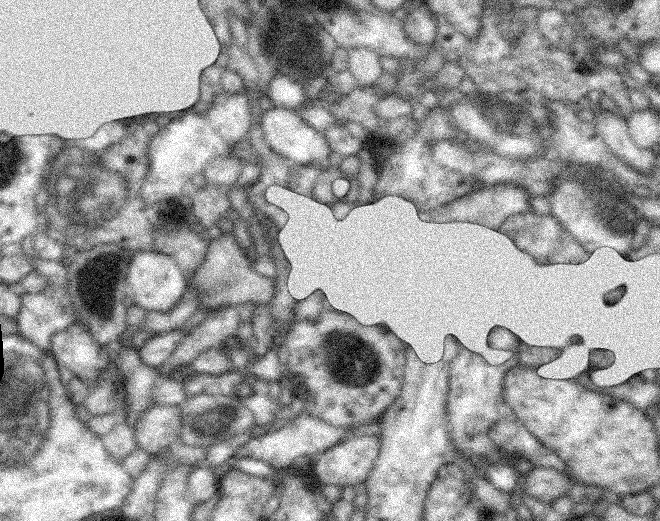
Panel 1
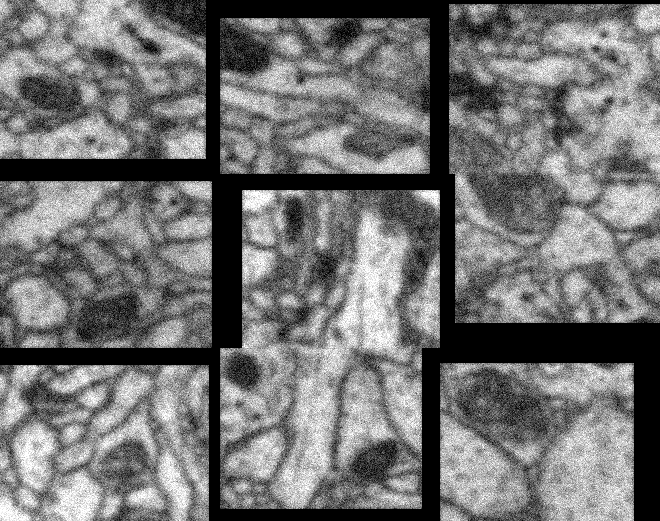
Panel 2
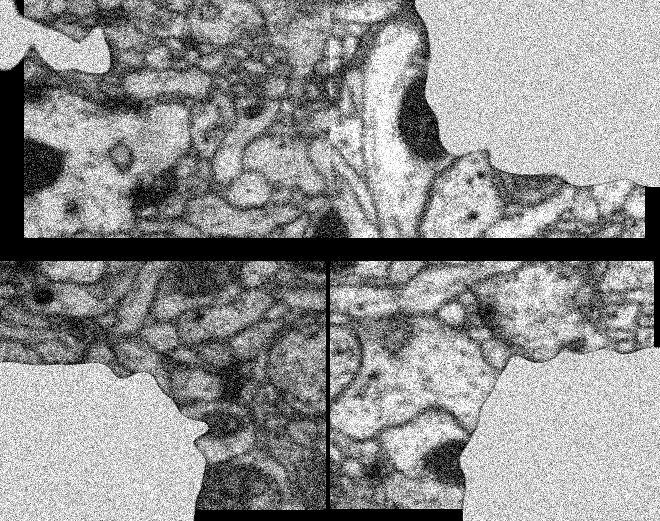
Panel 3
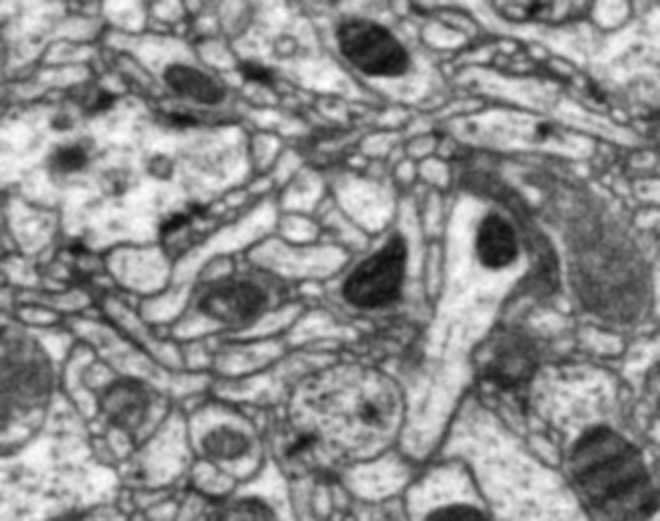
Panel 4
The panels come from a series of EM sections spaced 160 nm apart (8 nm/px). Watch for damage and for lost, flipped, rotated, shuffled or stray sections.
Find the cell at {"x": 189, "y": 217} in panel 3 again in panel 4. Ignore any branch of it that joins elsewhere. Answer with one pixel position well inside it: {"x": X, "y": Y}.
{"x": 292, "y": 264}

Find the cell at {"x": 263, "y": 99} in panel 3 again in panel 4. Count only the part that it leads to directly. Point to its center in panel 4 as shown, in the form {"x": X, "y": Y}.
{"x": 261, "y": 221}

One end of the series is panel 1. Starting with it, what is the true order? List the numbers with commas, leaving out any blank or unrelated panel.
1, 2, 4, 3

